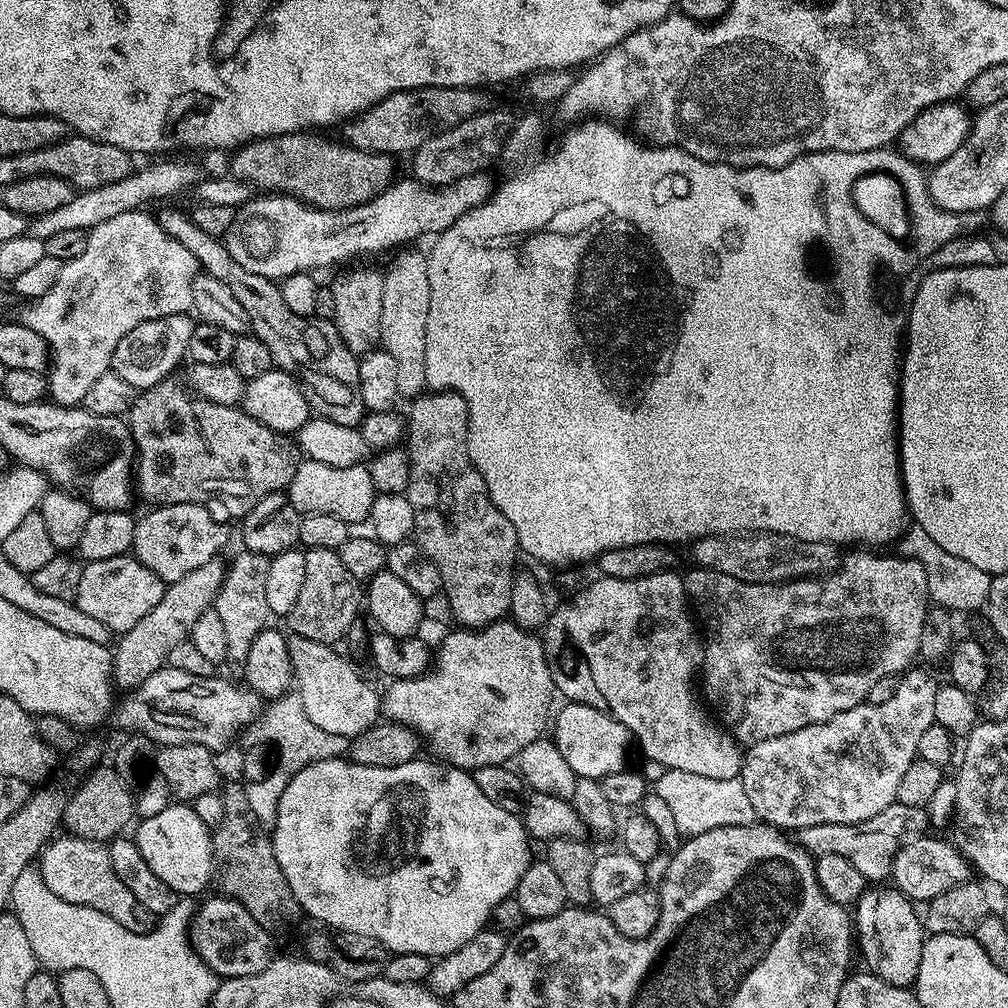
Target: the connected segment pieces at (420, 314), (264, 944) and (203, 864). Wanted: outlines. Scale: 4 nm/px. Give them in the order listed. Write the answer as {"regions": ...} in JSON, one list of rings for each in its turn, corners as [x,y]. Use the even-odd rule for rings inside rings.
{"regions":[[[[423,251],[404,252],[382,272],[382,330],[380,344],[394,358],[398,394],[415,398],[426,388],[426,318],[430,318],[430,274]]],[[[223,894],[210,897],[201,906],[200,920],[193,919],[191,921],[190,939],[197,954],[200,955],[200,959],[220,978],[230,976],[242,978],[250,974],[262,974],[262,970],[266,970],[266,966],[270,966],[270,962],[274,959],[274,951],[272,952],[273,933],[258,926],[258,922],[254,922],[254,918],[250,918],[250,910],[246,910],[246,906],[242,906],[237,900]]],[[[173,802],[166,810],[154,814],[154,818],[143,818],[135,825],[134,839],[138,850],[142,850],[142,858],[146,858],[146,866],[170,886],[181,897],[193,898],[208,883],[214,880],[212,863],[212,832],[198,818],[191,803]]]]}

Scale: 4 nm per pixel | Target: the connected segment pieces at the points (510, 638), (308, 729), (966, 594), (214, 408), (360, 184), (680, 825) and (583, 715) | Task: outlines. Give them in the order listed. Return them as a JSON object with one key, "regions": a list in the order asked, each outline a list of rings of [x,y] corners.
{"regions":[[[[508,618],[495,620],[485,628],[460,626],[455,630],[441,642],[440,649],[435,649],[434,663],[424,675],[413,680],[392,680],[389,688],[383,689],[383,715],[393,724],[411,728],[437,761],[451,764],[453,768],[475,770],[482,766],[507,765],[530,742],[541,739],[550,724],[554,685],[543,639]]],[[[295,690],[289,692],[287,696],[281,696],[279,699],[267,703],[262,718],[266,722],[257,721],[254,726],[255,731],[265,731],[265,738],[278,747],[278,760],[275,768],[273,765],[273,768],[267,771],[264,779],[249,782],[245,788],[247,801],[250,802],[251,810],[257,821],[270,828],[276,822],[278,802],[281,800],[282,791],[286,790],[286,786],[289,785],[290,778],[308,764],[347,753],[350,740],[346,736],[329,734],[326,730],[321,730],[319,726],[315,725],[310,720],[310,716],[306,714],[300,693]]],[[[915,524],[911,525],[900,538],[898,547],[899,555],[905,559],[916,560],[926,572],[928,597],[937,607],[958,612],[983,609],[987,605],[992,576],[984,570],[979,570],[978,566],[947,553],[934,542],[926,530]]],[[[169,378],[143,389],[126,416],[138,457],[134,464],[134,476],[138,481],[139,495],[141,492],[156,506],[228,500],[229,514],[240,518],[265,494],[284,492],[302,459],[295,439],[270,430],[270,426],[262,426],[262,422],[250,418],[243,407],[218,406],[218,402],[193,394],[183,379],[176,379]]],[[[307,131],[287,132],[285,136],[267,136],[265,140],[242,144],[231,153],[231,175],[237,180],[247,180],[257,189],[275,190],[305,204],[330,210],[353,208],[362,202],[370,202],[370,198],[385,192],[388,185],[393,183],[397,175],[397,161],[393,157],[381,152],[349,148],[343,142],[335,144],[320,136],[323,135],[309,134]]],[[[665,769],[660,775],[656,784],[654,782],[654,794],[662,798],[664,808],[673,815],[677,833],[683,837],[697,836],[722,826],[750,825],[757,821],[754,806],[739,777],[712,779],[672,769]]],[[[571,702],[563,705],[565,708],[560,713],[555,713],[554,719],[550,724],[550,738],[562,750],[562,758],[566,758],[566,763],[570,765],[570,770],[576,772],[577,777],[584,776],[592,782],[599,782],[606,774],[625,771],[628,760],[628,744],[630,745],[630,734],[622,722],[618,722],[615,716],[609,712],[598,710],[594,706],[585,704],[573,704]]]]}

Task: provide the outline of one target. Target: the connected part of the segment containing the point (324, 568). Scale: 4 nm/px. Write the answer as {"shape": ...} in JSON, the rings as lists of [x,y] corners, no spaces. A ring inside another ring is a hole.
{"shape":[[[309,548],[304,552],[306,558],[306,579],[302,582],[302,591],[294,610],[286,617],[287,631],[294,636],[310,638],[310,642],[322,642],[333,646],[339,645],[347,637],[350,629],[358,622],[356,616],[362,612],[361,581],[346,570],[339,551],[331,548]]]}

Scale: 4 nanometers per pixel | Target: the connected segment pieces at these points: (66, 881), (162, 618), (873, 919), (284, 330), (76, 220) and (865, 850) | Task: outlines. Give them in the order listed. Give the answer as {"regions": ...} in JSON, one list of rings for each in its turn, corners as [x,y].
{"regions":[[[[71,834],[57,835],[40,853],[38,867],[46,886],[50,886],[54,894],[66,902],[102,910],[102,914],[110,914],[110,918],[114,918],[118,926],[126,926],[126,930],[150,932],[158,923],[157,917],[137,902],[134,894],[130,894],[126,882],[114,874],[108,848],[101,841]]],[[[217,558],[206,562],[206,566],[198,566],[186,578],[173,580],[167,585],[162,594],[162,602],[150,610],[130,630],[126,630],[115,641],[112,652],[112,678],[117,689],[135,690],[168,662],[170,650],[178,646],[178,642],[189,639],[194,630],[194,622],[198,622],[201,614],[206,614],[208,608],[216,603],[216,595],[224,581],[226,564],[223,559]]],[[[895,886],[869,887],[856,899],[854,905],[854,936],[858,941],[859,955],[860,952],[864,955],[863,967],[878,978],[882,978],[882,982],[890,982],[890,986],[912,988],[918,978],[918,966],[922,962],[922,946],[926,939],[926,929],[922,923],[921,913],[915,912],[912,908],[915,908],[913,901],[903,896]]],[[[168,204],[161,207],[164,209],[160,212],[157,211],[159,224],[194,255],[197,265],[203,269],[205,275],[230,287],[231,294],[238,298],[242,310],[246,311],[251,333],[265,343],[273,365],[300,382],[300,389],[303,390],[309,407],[317,415],[340,426],[359,427],[367,413],[365,403],[362,402],[361,382],[358,377],[359,357],[342,342],[335,323],[317,316],[294,314],[294,310],[289,310],[283,301],[277,281],[253,274],[239,265],[221,239],[199,230],[186,212],[172,206]]],[[[164,158],[161,164],[152,164],[149,168],[133,170],[122,182],[110,182],[110,186],[98,186],[97,188],[85,188],[77,191],[74,198],[70,198],[67,206],[61,206],[59,210],[50,210],[50,214],[36,216],[28,225],[27,235],[45,240],[50,234],[59,234],[62,230],[82,230],[88,232],[94,226],[106,222],[109,218],[115,218],[118,214],[134,212],[143,209],[150,200],[162,200],[168,202],[171,196],[179,192],[195,189],[202,179],[200,168],[196,164],[187,164],[178,158]]],[[[894,803],[886,810],[882,810],[882,814],[874,814],[874,818],[866,822],[857,824],[826,822],[822,826],[797,828],[794,832],[794,840],[813,857],[838,854],[856,867],[863,874],[865,881],[884,882],[892,875],[892,861],[900,851],[902,842],[925,831],[924,820],[926,824],[926,816],[921,809]]]]}

